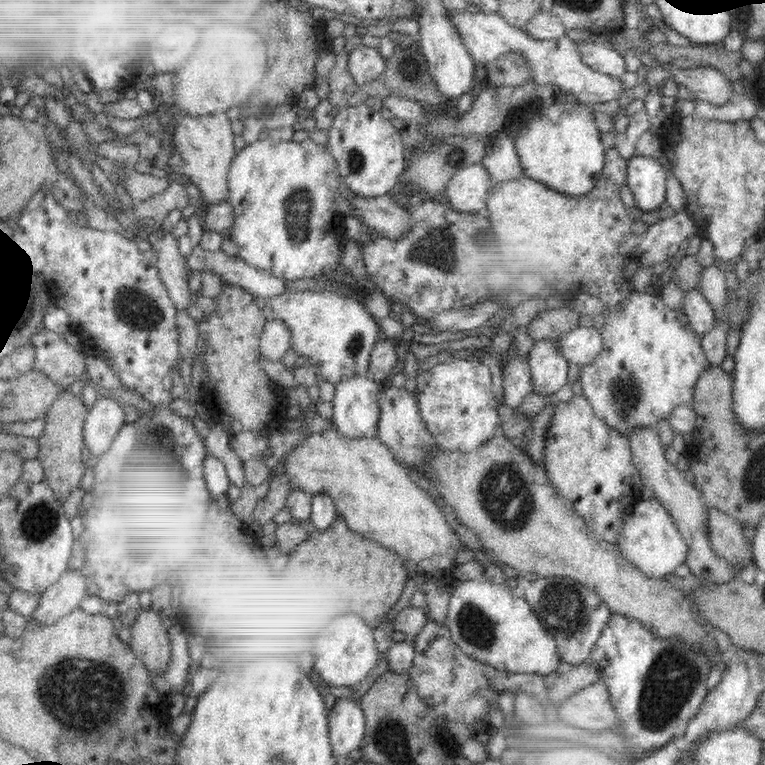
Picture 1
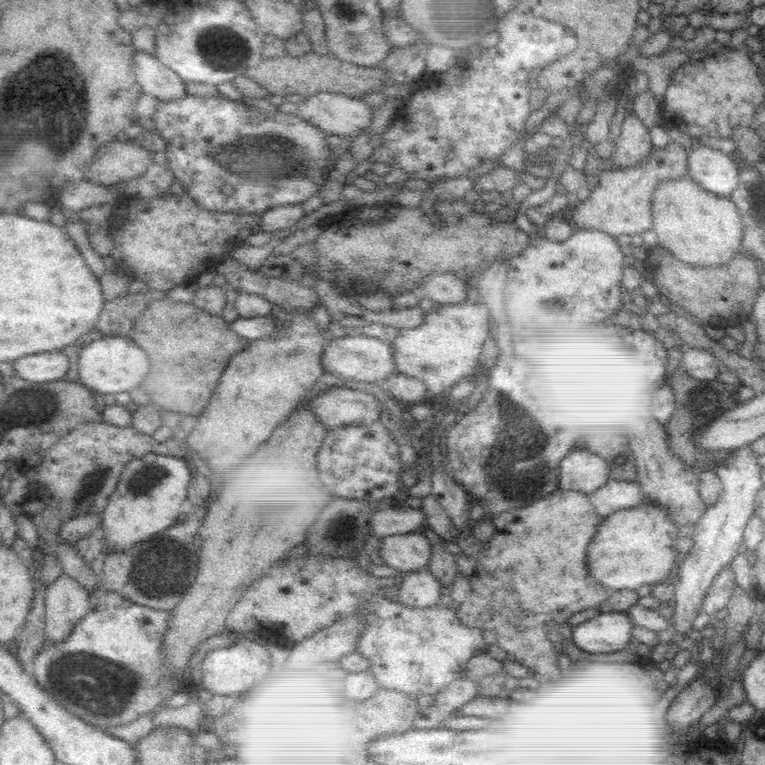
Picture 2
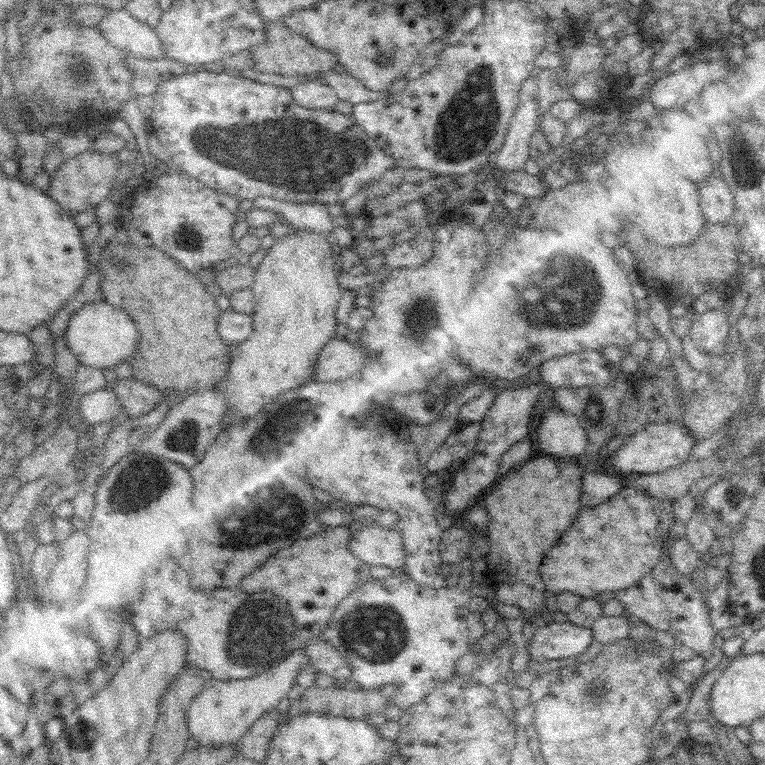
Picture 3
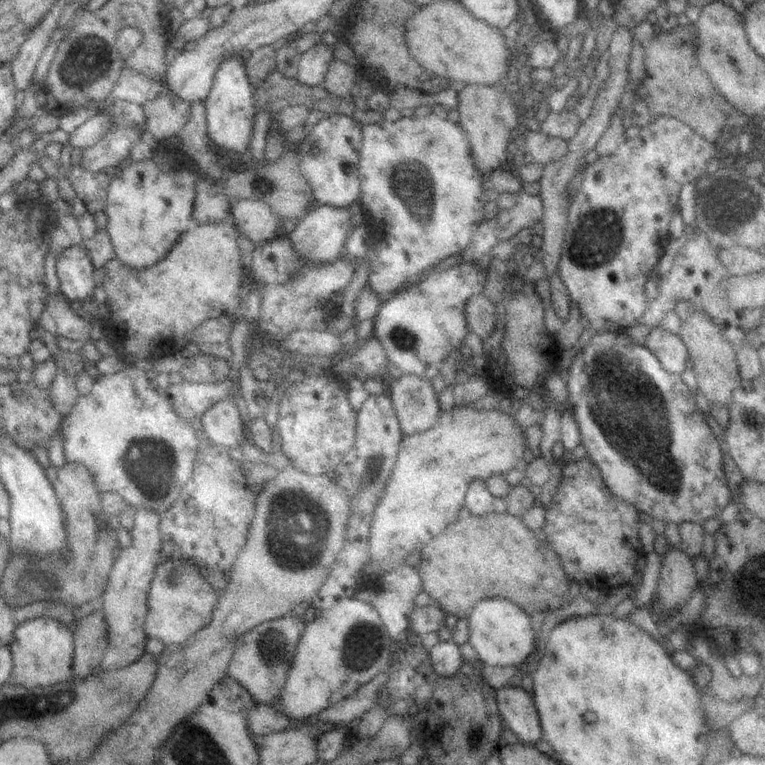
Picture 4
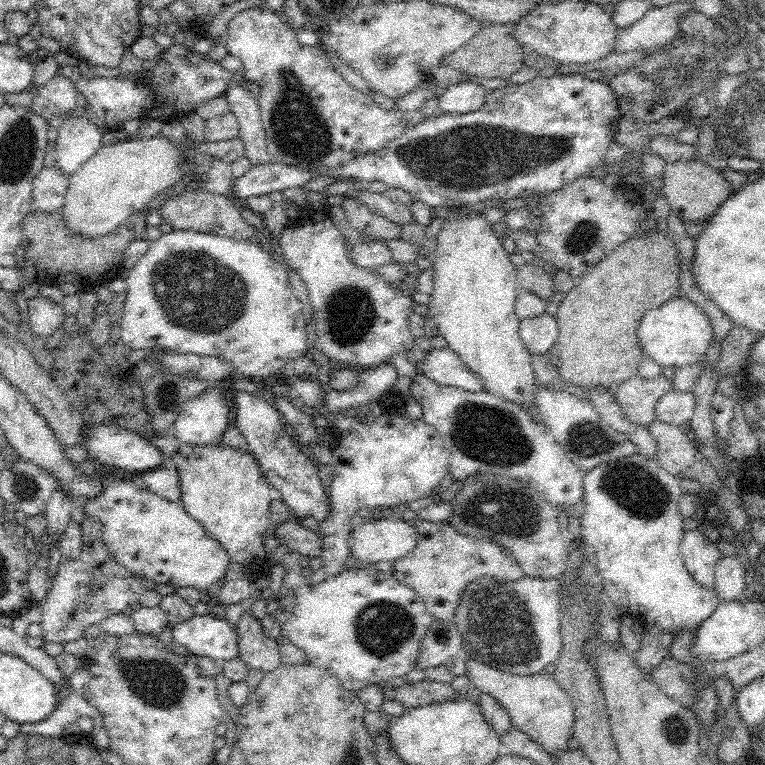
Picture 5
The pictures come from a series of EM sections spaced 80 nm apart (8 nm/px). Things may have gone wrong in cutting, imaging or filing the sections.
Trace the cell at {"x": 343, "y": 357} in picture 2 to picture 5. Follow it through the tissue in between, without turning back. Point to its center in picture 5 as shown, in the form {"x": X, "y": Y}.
{"x": 442, "y": 366}

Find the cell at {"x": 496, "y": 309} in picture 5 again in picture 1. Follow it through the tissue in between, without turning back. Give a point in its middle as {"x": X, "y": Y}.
{"x": 375, "y": 495}

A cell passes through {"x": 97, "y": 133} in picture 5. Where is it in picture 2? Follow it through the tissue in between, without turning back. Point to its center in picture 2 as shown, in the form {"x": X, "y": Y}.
{"x": 716, "y": 173}

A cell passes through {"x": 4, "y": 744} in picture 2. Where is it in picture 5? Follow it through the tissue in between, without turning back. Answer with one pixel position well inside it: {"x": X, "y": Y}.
{"x": 753, "y": 704}

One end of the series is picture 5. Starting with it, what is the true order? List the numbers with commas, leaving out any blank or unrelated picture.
5, 3, 4, 1, 2

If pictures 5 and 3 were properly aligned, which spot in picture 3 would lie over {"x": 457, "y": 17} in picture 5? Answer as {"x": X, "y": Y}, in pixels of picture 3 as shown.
{"x": 313, "y": 12}

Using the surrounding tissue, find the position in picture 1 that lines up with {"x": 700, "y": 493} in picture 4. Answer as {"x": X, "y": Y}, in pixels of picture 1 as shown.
{"x": 108, "y": 579}

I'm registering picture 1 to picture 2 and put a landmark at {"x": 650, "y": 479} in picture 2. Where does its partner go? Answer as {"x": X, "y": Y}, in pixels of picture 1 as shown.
{"x": 493, "y": 126}

